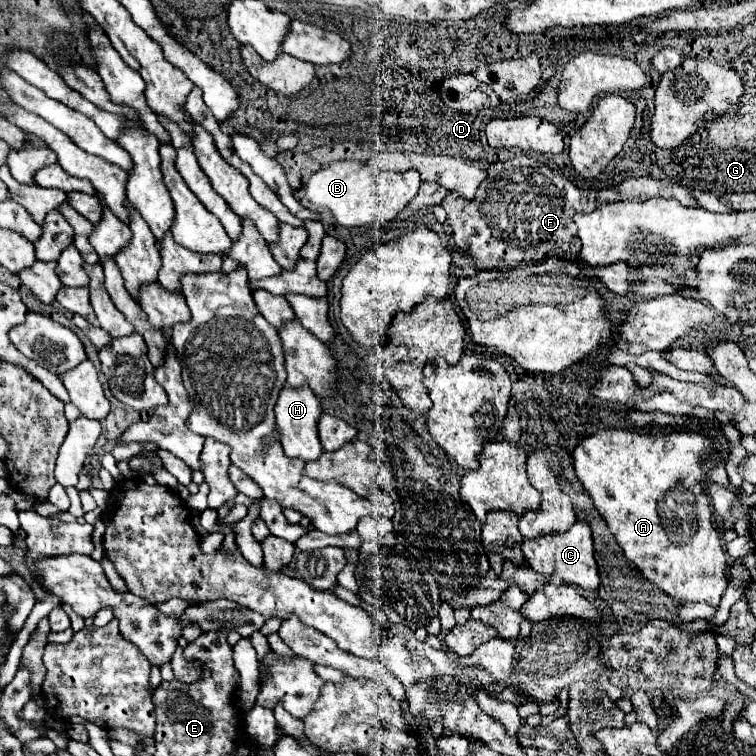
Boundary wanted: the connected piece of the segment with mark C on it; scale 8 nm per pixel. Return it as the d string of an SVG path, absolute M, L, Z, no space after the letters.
M577 521L567 533L563 535L545 535L539 537L535 541L523 541L521 545L525 563L535 569L537 573L545 575L545 577L559 577L563 583L569 585L577 585L581 589L587 591L595 591L599 589L599 571L597 571L597 563L593 557L593 539L591 539L591 529L585 521Z

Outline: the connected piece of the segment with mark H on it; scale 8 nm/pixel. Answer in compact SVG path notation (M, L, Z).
M303 385L303 387L283 387L275 405L275 423L279 431L279 441L283 445L283 451L289 457L301 457L303 461L313 461L321 455L321 443L317 437L317 421L321 415L321 403L315 397L315 393Z

